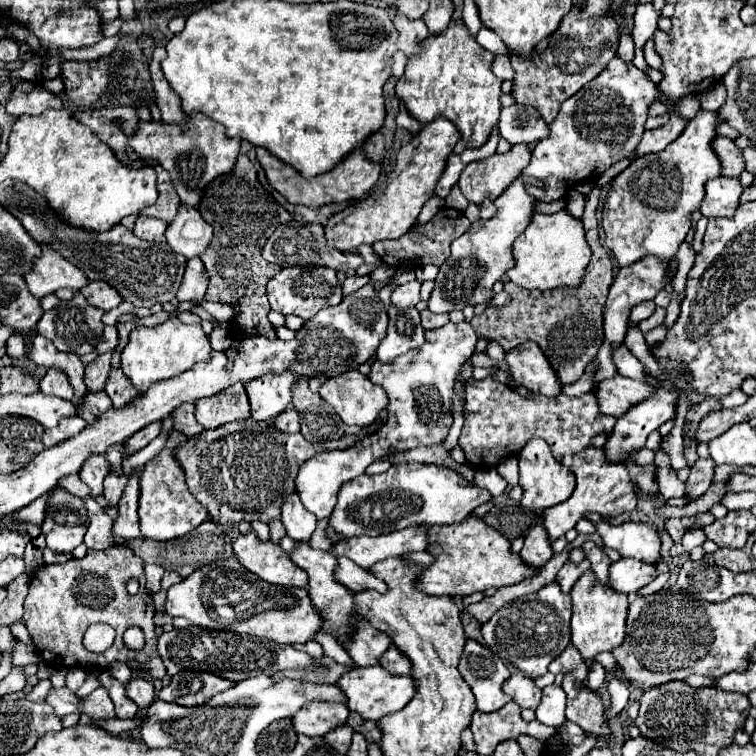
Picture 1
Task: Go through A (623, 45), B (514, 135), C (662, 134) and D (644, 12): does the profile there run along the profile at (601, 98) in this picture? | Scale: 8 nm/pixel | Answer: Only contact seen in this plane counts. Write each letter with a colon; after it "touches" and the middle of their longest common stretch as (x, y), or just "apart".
A: touches (623, 58)
B: touches (548, 133)
C: touches (638, 143)
D: touches (637, 68)

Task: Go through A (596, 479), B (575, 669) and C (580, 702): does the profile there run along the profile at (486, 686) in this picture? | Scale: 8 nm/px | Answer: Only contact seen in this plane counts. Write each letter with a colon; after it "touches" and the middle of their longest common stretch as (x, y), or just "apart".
A: apart
B: apart
C: apart

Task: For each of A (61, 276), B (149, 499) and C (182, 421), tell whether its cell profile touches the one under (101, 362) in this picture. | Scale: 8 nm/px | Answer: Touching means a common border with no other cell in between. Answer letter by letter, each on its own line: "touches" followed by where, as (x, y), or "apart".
A: apart
B: apart
C: apart

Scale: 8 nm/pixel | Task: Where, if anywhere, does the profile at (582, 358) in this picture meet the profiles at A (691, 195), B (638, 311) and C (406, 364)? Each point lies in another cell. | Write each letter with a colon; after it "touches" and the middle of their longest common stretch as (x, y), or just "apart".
A: touches (607, 249)
B: apart
C: touches (474, 329)

